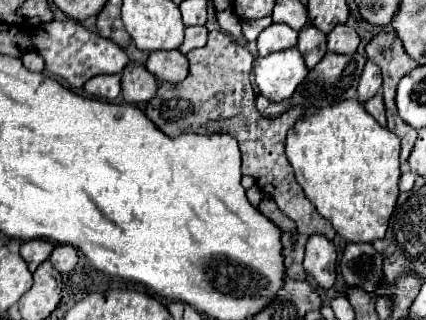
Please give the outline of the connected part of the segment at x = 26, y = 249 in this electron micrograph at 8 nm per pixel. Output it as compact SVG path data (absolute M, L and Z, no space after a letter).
M31 239L21 243L21 257L27 261L31 271L35 271L43 261L47 261L51 251L53 251L53 243L43 239Z

